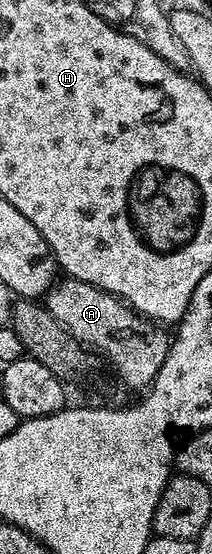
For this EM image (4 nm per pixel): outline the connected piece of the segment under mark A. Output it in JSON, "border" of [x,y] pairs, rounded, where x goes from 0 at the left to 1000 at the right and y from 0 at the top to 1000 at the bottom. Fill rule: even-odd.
{"border":[[[288,500],[226,518],[198,547],[382,623],[505,655],[524,673],[566,681],[571,699],[585,695],[604,704],[693,706],[745,679],[764,657],[783,657],[802,623],[797,597],[788,603],[774,597],[788,594],[646,567],[599,545],[538,536],[519,527],[443,520],[443,513],[406,513],[363,502]]]}

